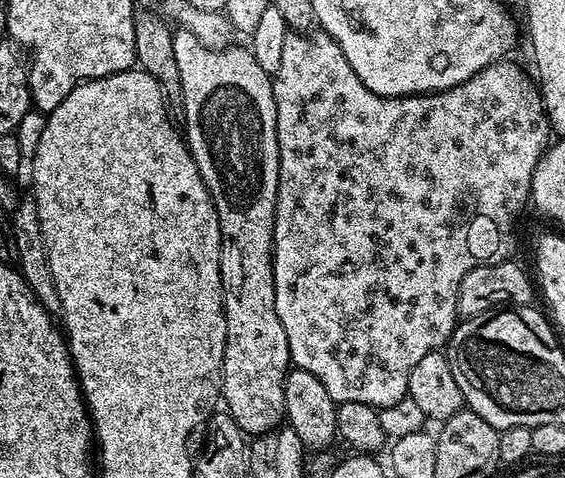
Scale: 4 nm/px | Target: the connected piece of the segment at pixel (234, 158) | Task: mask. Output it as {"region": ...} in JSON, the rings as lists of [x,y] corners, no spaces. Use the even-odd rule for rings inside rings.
{"region":[[[177,29],[172,32],[175,62],[179,69],[179,81],[182,83],[183,109],[186,111],[186,121],[183,126],[183,138],[193,154],[195,165],[209,190],[209,199],[215,205],[219,225],[221,226],[221,294],[225,301],[225,320],[227,321],[227,341],[221,362],[221,389],[220,398],[223,400],[224,410],[239,425],[239,429],[246,436],[256,437],[266,435],[282,426],[285,418],[285,402],[283,401],[283,385],[285,373],[290,370],[289,346],[287,333],[283,333],[283,325],[279,321],[279,313],[275,313],[275,285],[273,284],[273,214],[277,204],[277,186],[279,185],[279,141],[277,140],[277,110],[273,96],[273,80],[263,69],[259,69],[259,61],[255,61],[252,50],[245,51],[237,45],[222,48],[221,51],[201,45],[194,34]]]}

